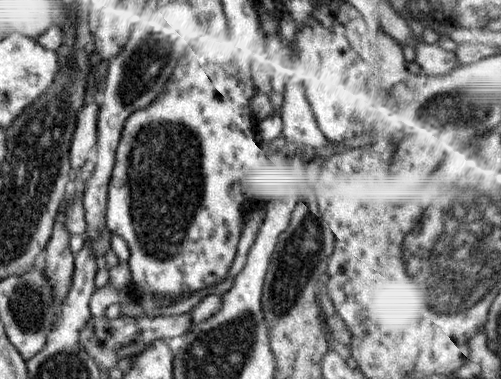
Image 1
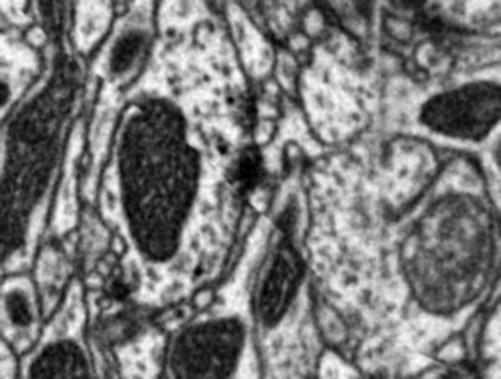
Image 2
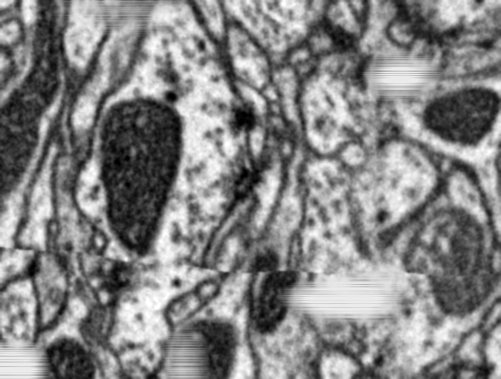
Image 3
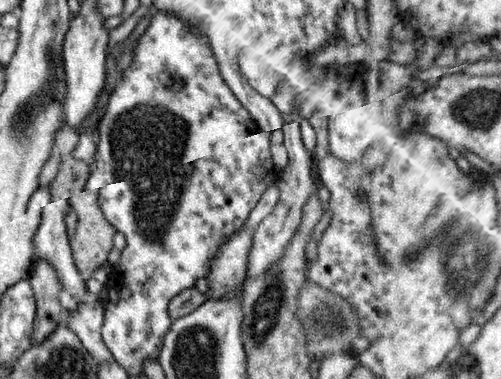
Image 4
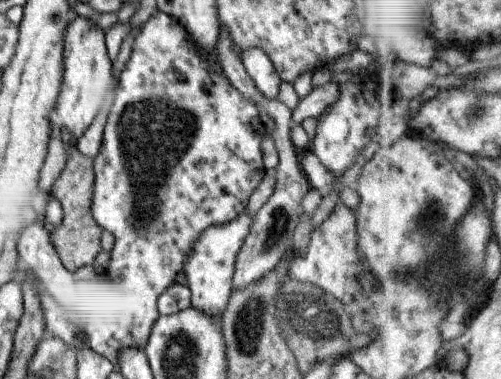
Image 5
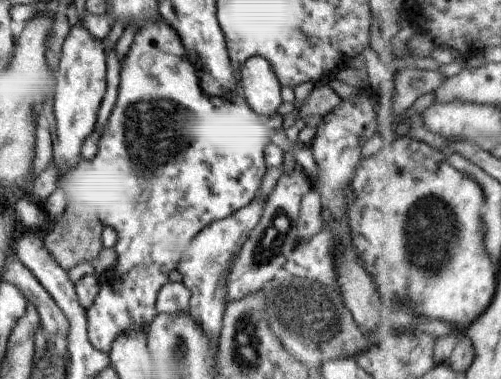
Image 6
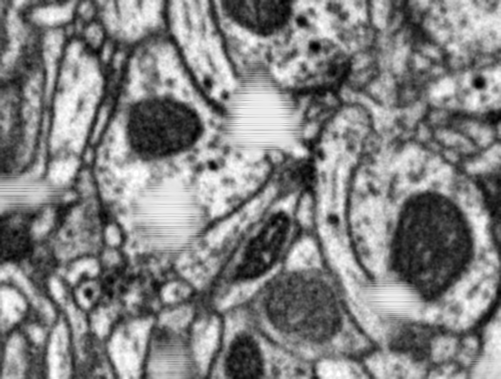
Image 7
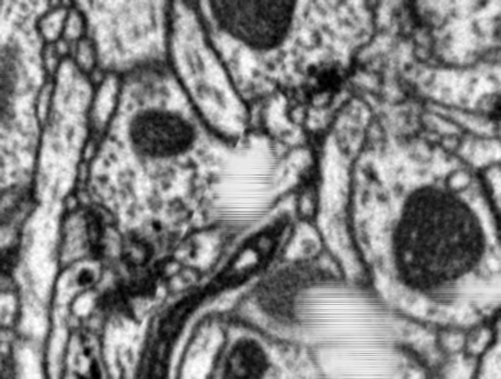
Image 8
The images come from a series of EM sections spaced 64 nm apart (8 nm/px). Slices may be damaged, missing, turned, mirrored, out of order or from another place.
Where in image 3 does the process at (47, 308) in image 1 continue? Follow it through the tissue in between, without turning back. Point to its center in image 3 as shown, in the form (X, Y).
(17, 322)

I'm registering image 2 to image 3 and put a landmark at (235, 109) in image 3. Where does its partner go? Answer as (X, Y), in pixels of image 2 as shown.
(239, 104)

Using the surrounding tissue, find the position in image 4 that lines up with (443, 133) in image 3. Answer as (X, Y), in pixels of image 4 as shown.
(459, 127)

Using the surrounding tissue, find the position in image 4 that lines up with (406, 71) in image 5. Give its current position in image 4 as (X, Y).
(395, 71)

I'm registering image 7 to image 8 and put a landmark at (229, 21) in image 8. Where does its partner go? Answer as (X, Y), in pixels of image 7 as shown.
(233, 13)

